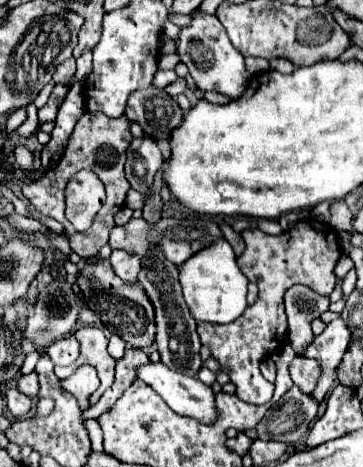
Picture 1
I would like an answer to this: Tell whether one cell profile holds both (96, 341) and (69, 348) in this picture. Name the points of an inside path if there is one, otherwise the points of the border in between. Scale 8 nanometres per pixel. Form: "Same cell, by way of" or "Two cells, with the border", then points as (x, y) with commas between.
Two cells, with the border (74, 334), (76, 334), (76, 338), (80, 343), (80, 355), (75, 362)

